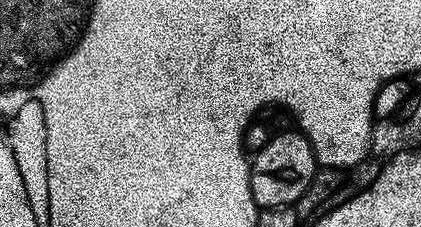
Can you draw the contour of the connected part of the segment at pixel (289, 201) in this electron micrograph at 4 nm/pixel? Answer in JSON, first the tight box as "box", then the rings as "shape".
{"box":[251,131,318,210],"shape":[[[299,131],[280,133],[267,142],[264,150],[255,154],[252,166],[251,200],[260,204],[261,210],[287,209],[299,206],[299,201],[310,193],[318,172],[316,152],[308,138]]]}

